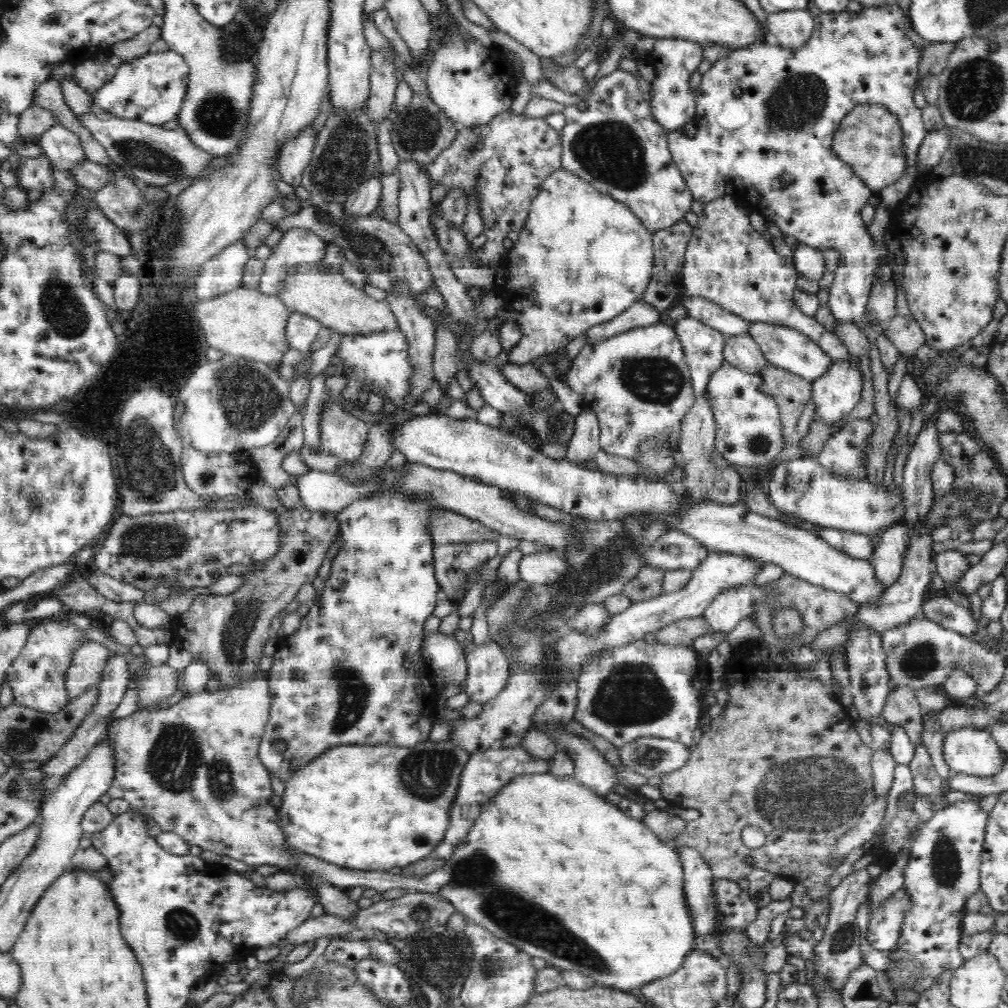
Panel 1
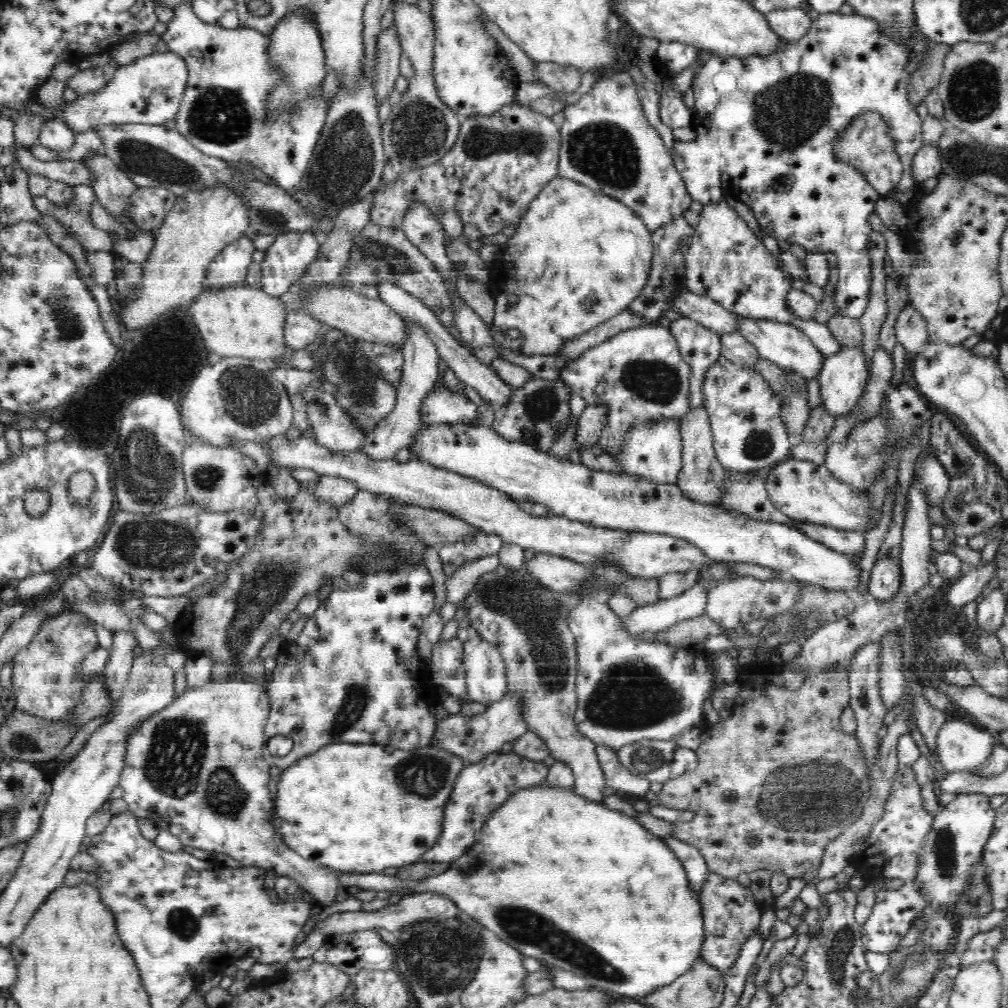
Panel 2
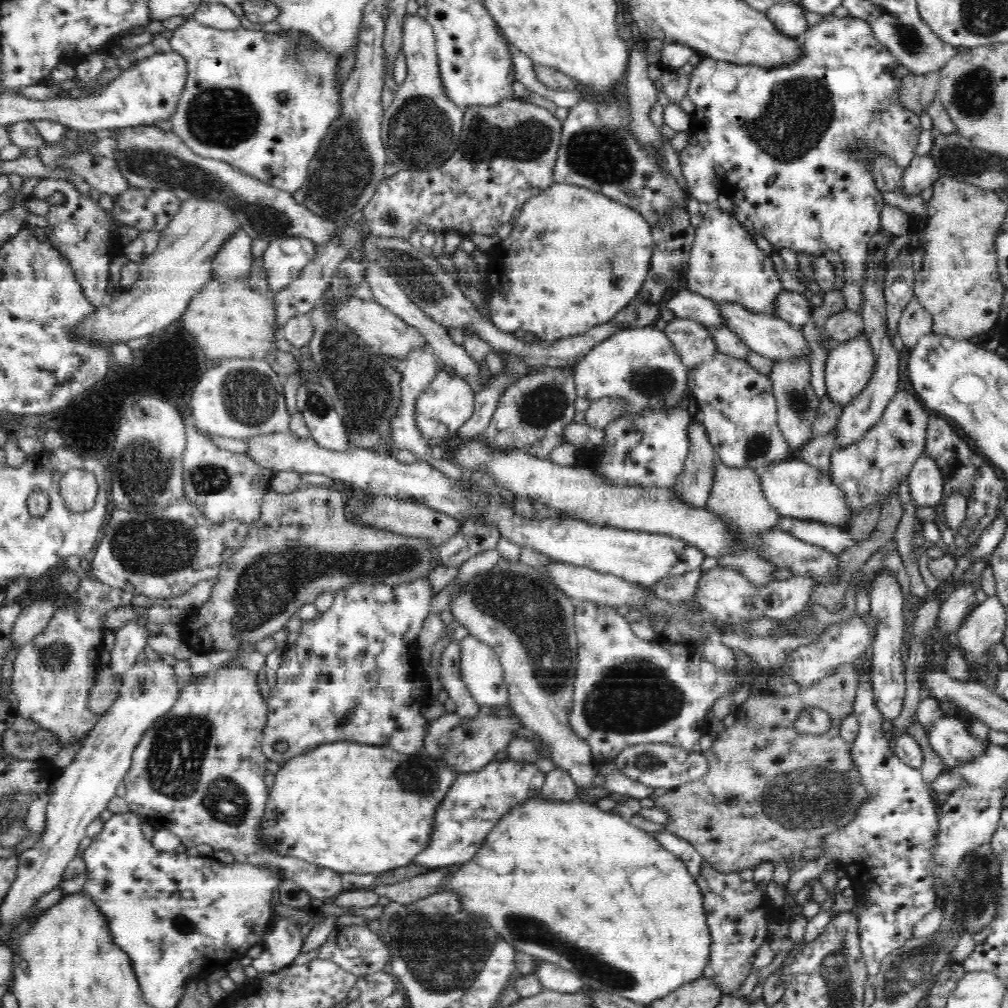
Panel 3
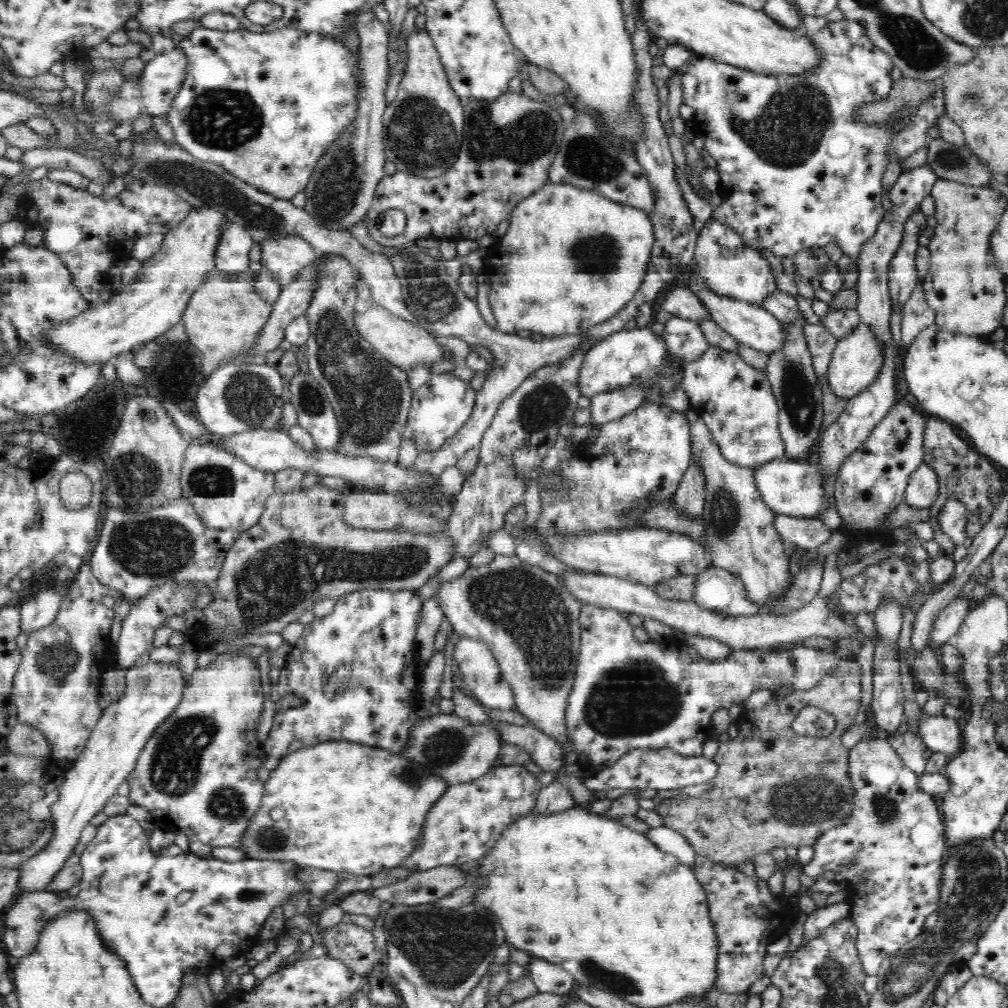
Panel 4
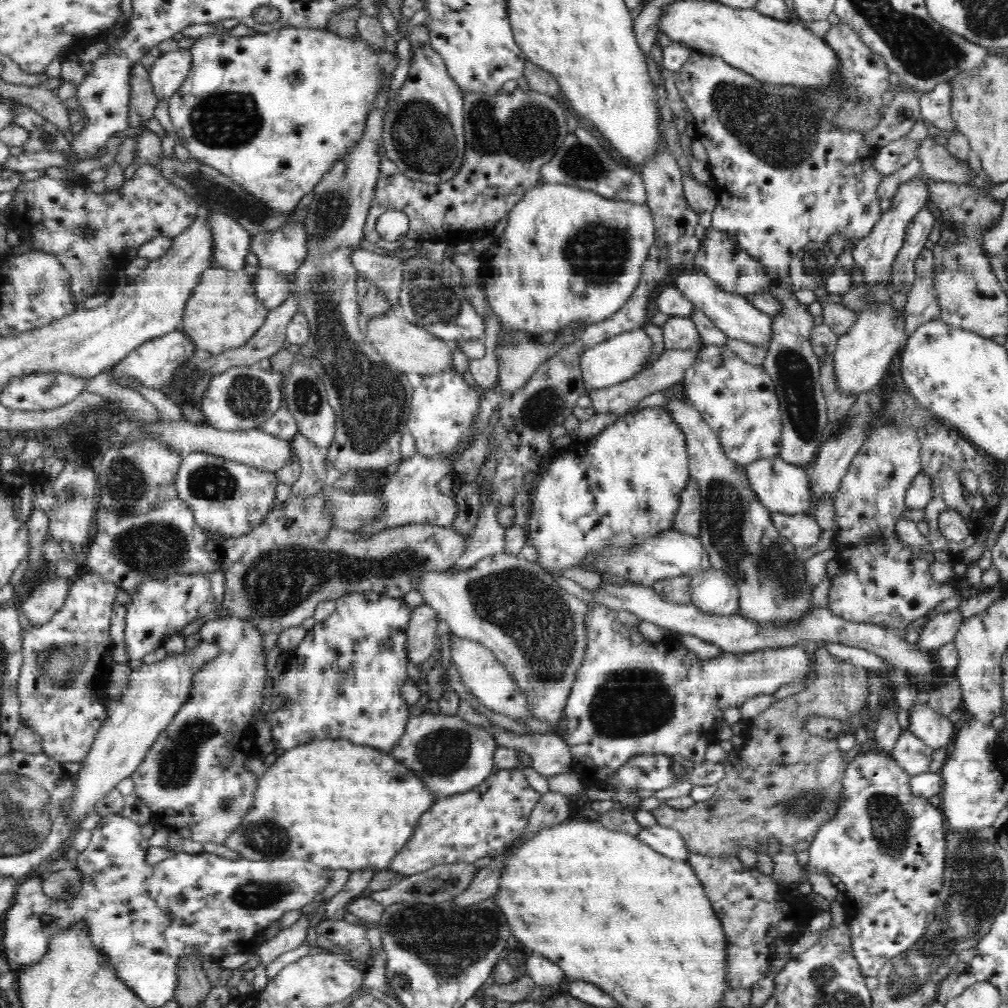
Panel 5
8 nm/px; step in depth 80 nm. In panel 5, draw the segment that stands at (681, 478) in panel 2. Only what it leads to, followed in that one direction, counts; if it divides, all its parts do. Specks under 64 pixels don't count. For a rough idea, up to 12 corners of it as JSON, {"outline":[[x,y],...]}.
{"outline":[[700,489],[683,490],[673,529],[699,538]]}

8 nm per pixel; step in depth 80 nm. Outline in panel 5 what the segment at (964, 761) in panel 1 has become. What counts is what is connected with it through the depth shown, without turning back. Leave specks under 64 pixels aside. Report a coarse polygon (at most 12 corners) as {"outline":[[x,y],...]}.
{"outline":[[926,703],[910,712],[910,731],[934,750],[950,750],[957,732]]}

